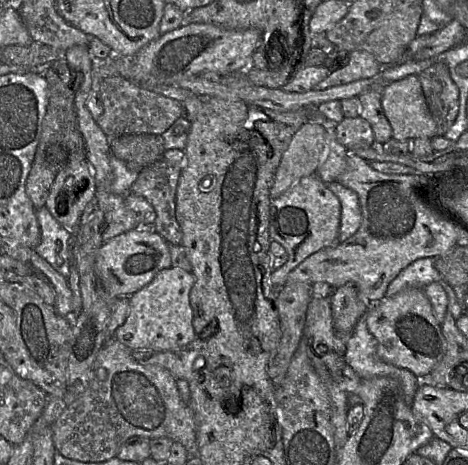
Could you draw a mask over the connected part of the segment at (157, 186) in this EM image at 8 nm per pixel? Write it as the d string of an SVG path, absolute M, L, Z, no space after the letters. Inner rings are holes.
M170 149L165 151L156 162L139 171L137 179L130 188L131 193L144 197L152 205L156 213L152 229L170 245L182 243L182 231L176 219L175 205L176 189L184 160L185 153L183 150Z

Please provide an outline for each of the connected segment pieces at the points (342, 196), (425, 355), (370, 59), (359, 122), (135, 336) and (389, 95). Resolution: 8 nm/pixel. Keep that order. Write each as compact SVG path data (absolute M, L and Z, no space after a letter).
M338 181L325 183L337 196L341 204L340 226L337 243L353 236L362 222L362 211L358 195L353 190L343 186Z
M417 287L407 288L369 304L366 323L378 342L378 356L387 363L411 371L420 379L427 379L443 358L446 341L424 290Z
M356 50L349 53L348 63L334 71L314 86L313 90L323 91L331 87L345 85L357 80L378 75L383 66L367 51Z
M361 116L344 117L335 125L336 139L349 152L359 148L369 148L373 145L374 134L369 122Z
M181 268L159 271L153 280L129 296L129 309L124 323L115 330L115 338L132 350L179 350L195 338L190 291L195 282L191 272Z
M417 75L384 84L381 104L392 127L392 138L404 141L436 136L436 123Z

